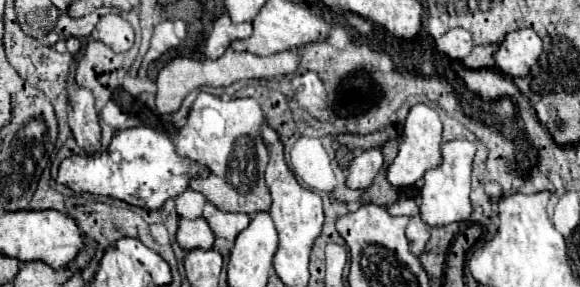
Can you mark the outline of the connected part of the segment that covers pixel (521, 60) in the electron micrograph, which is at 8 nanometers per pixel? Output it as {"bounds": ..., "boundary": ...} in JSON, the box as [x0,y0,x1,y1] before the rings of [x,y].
{"bounds":[493,28,541,78],"boundary":[[[519,28],[505,34],[493,60],[499,70],[511,78],[527,76],[541,56],[541,46],[541,38],[533,30]]]}

